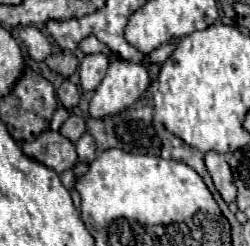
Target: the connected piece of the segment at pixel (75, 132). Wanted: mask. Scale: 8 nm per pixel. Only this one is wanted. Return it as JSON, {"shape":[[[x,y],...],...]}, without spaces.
{"shape":[[[70,114],[70,118],[62,124],[62,128],[60,128],[60,134],[64,136],[64,138],[68,138],[70,142],[78,142],[78,138],[82,136],[86,132],[86,122],[84,122],[84,118],[82,116],[76,116],[76,114]]]}

